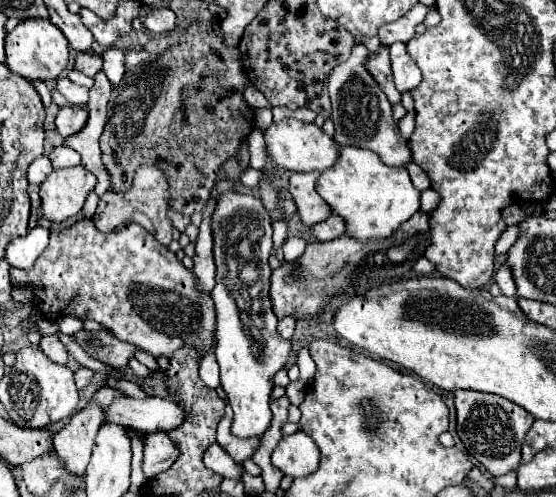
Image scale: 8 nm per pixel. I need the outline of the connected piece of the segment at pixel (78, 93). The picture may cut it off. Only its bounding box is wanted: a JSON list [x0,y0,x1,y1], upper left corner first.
[56,77,88,105]

